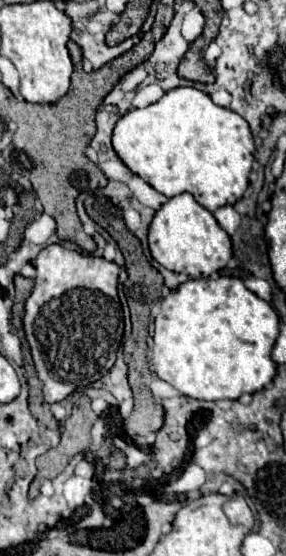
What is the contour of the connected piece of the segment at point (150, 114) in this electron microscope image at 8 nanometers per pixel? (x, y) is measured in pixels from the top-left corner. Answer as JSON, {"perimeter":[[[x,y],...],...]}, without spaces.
{"perimeter":[[[175,88],[151,106],[129,110],[115,124],[113,148],[125,166],[157,192],[167,198],[189,192],[209,212],[243,196],[255,160],[249,124],[195,88]]]}

